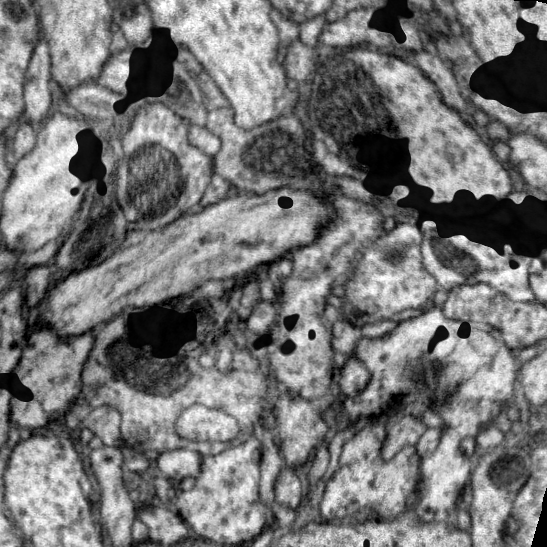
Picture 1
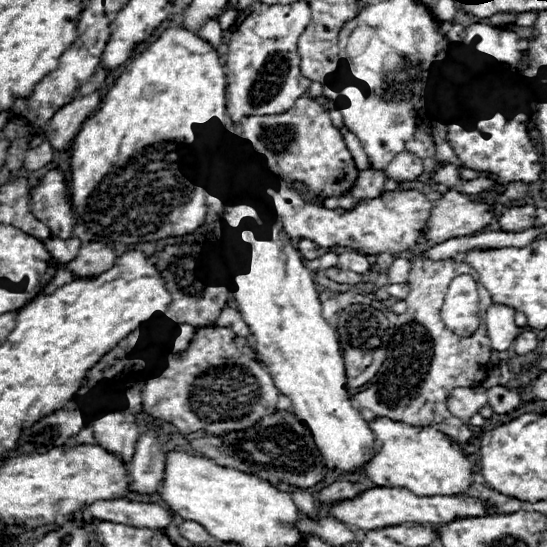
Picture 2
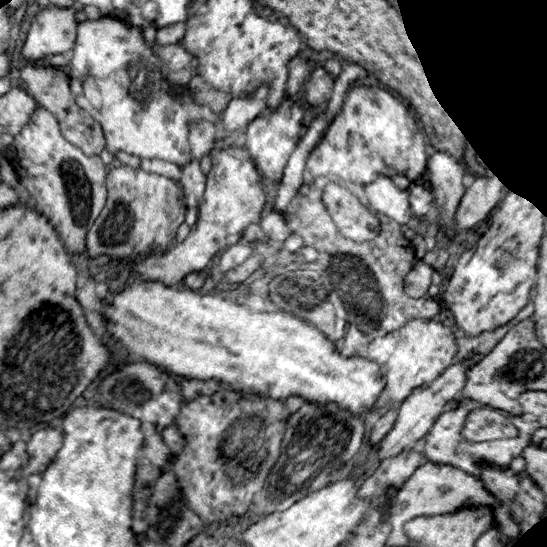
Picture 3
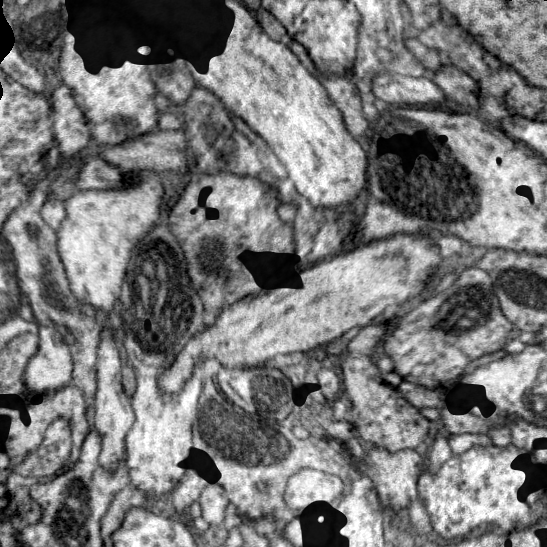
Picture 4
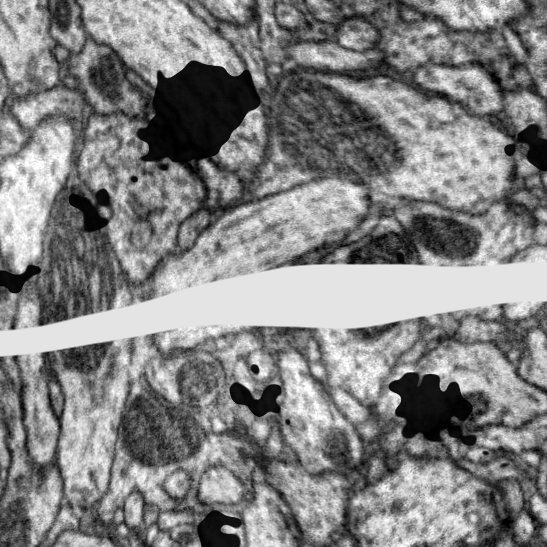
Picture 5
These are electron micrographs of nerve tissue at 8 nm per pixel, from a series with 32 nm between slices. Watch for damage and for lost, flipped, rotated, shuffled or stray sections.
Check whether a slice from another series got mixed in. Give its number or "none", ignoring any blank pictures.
none

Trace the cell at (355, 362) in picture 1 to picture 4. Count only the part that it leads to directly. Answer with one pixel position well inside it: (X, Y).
(459, 421)

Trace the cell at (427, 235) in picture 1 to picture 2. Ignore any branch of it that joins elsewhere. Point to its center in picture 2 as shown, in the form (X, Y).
(262, 54)

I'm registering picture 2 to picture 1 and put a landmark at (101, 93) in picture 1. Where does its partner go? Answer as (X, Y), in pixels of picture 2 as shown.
(140, 451)

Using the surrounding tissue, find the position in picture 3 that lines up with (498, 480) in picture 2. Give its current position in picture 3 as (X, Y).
(476, 322)

